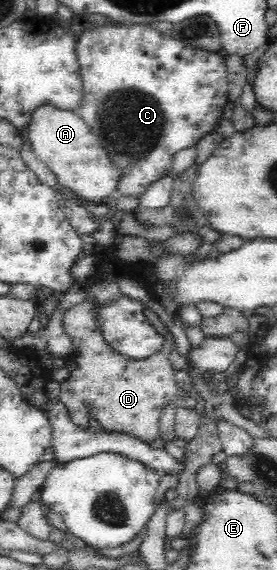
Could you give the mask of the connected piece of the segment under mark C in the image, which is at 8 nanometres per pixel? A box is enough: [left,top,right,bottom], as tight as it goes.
[76,23,230,199]

